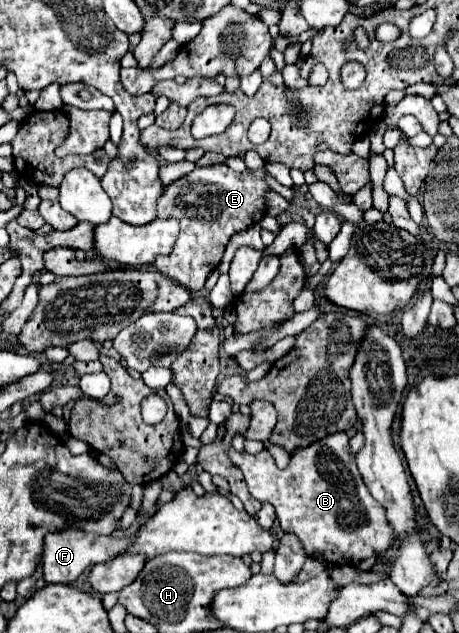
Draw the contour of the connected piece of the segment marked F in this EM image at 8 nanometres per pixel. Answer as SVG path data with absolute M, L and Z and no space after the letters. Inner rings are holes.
M75 526L61 528L61 532L59 530L49 532L49 534L45 534L45 540L43 540L43 576L45 576L45 582L47 584L73 582L73 580L79 578L79 574L85 568L99 564L99 562L107 562L117 552L125 550L131 540L133 540L133 534L129 538L115 540L111 536L97 536L97 534L91 534L91 532L83 532Z

